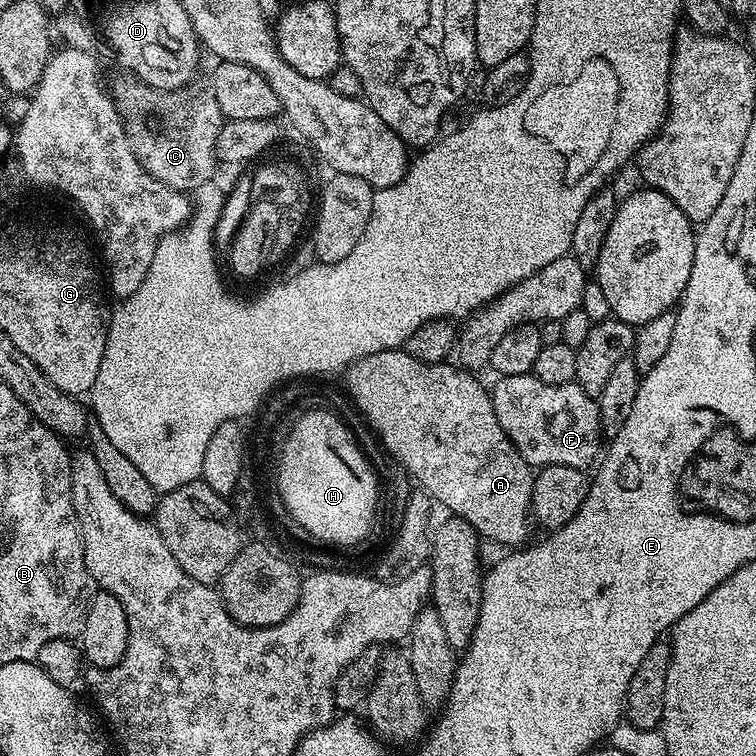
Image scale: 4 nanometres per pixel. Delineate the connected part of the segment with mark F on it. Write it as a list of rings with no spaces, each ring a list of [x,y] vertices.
[[[531,374],[501,376],[495,382],[490,388],[494,414],[498,414],[502,430],[506,430],[525,462],[533,466],[553,464],[587,469],[588,463],[601,455],[600,405],[579,384],[546,386],[546,382]]]

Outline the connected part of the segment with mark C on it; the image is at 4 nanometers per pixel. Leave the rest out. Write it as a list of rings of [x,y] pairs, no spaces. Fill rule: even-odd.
[[[124,78],[121,84],[116,84],[110,88],[122,117],[124,133],[128,135],[128,145],[132,152],[140,160],[140,165],[153,176],[159,184],[166,188],[171,188],[173,192],[183,192],[185,194],[195,193],[197,188],[201,188],[213,179],[212,176],[218,167],[216,159],[216,139],[220,133],[220,128],[224,125],[226,117],[218,106],[218,102],[212,93],[211,83],[193,82],[187,88],[179,92],[159,93],[146,85],[140,83],[135,78]],[[151,116],[157,116],[164,124],[148,124]]]

